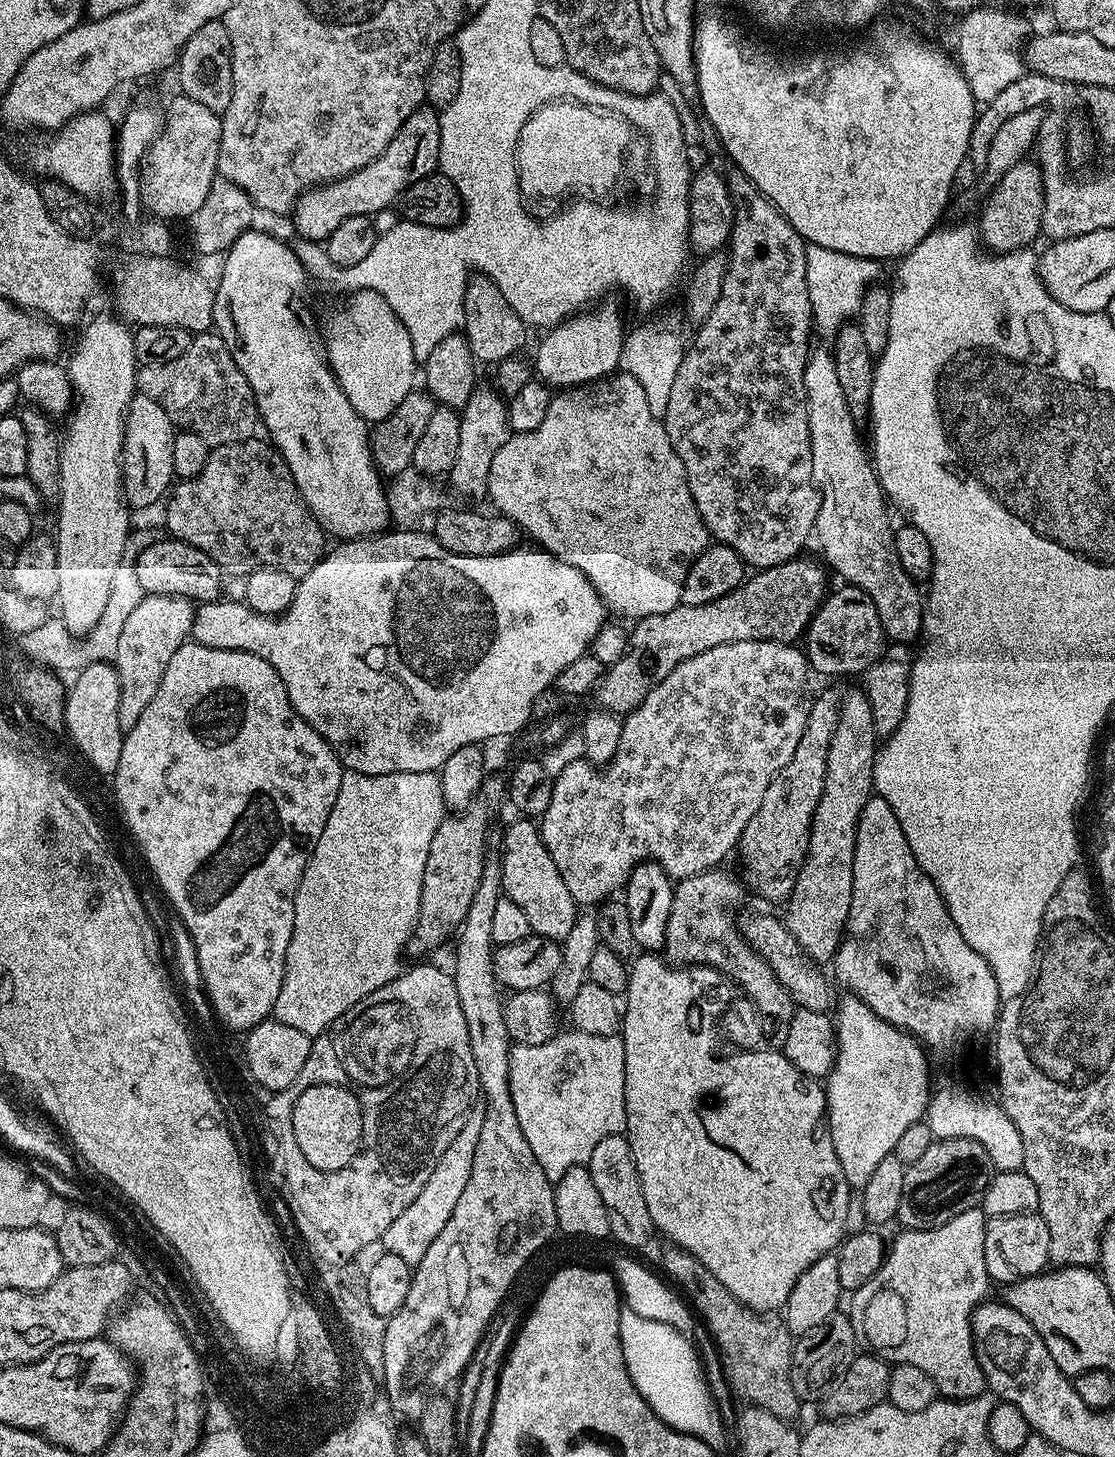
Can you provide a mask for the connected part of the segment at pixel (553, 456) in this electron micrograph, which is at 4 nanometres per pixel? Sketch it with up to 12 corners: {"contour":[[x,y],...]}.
{"contour":[[630,373],[553,395],[487,499],[609,613],[710,543]]}

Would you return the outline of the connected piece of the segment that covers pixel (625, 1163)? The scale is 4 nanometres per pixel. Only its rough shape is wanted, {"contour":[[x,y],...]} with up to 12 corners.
{"contour":[[627,1135],[602,1138],[586,1167],[615,1243],[654,1229]]}

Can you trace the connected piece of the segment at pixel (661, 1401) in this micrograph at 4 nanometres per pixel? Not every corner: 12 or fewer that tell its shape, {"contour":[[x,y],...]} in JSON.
{"contour":[[621,1307],[634,1386],[672,1428],[713,1441],[720,1412],[685,1333]]}

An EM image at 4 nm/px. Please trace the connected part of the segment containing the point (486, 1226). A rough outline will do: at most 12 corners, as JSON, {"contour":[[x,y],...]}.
{"contour":[[499,859],[451,973],[478,1066],[466,1190],[385,1323],[385,1390],[419,1417],[455,1385],[556,1189],[510,1094],[492,925]]}

